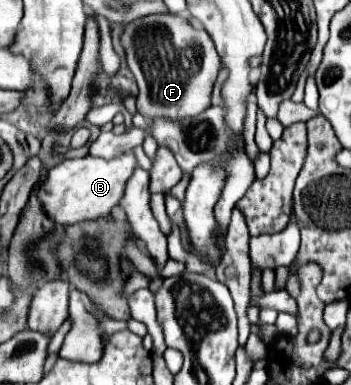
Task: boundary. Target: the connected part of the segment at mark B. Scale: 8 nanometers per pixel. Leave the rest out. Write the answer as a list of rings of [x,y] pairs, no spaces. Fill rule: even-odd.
[[[121,154],[113,160],[103,158],[77,158],[77,160],[63,160],[61,164],[53,166],[45,178],[45,182],[39,188],[39,202],[43,212],[61,226],[69,226],[81,220],[97,220],[111,214],[113,206],[119,204],[125,182],[135,170],[135,156],[133,154]]]

